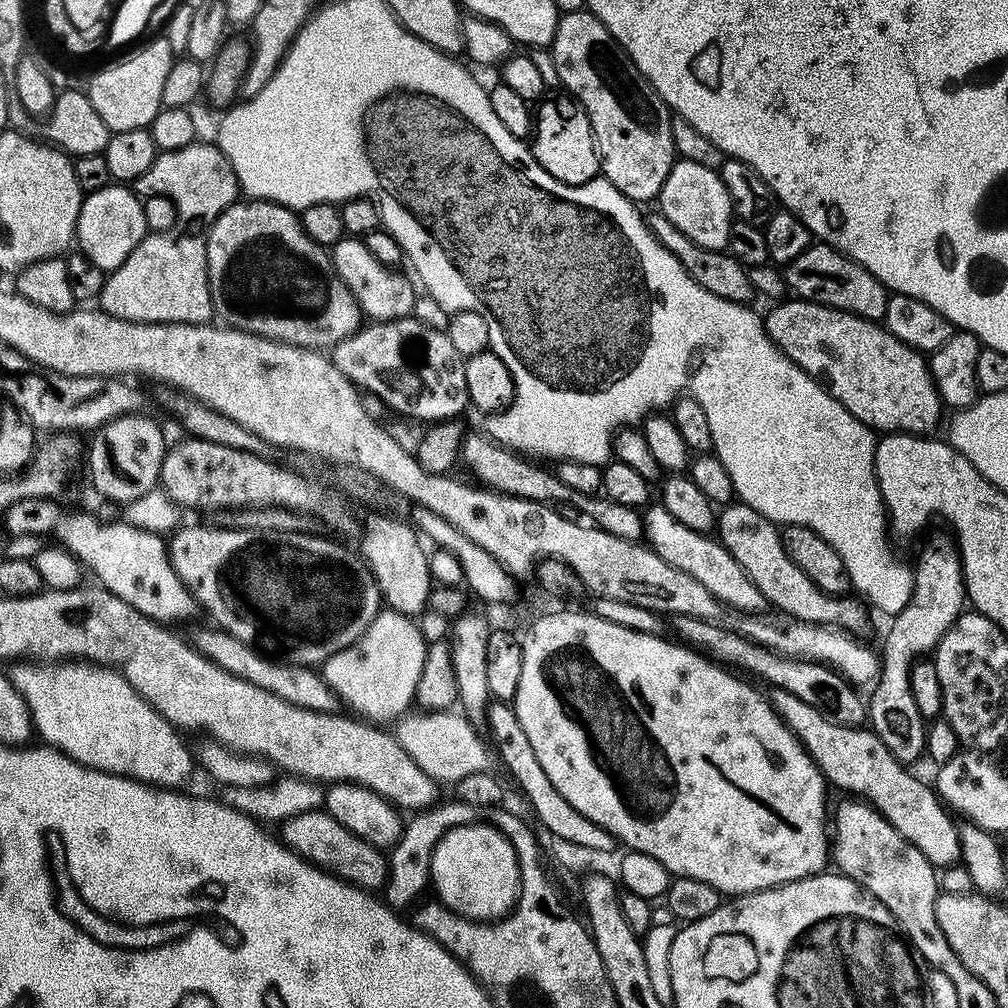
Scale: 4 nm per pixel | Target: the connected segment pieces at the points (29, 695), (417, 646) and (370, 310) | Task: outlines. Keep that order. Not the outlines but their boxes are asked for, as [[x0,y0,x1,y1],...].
[[7,662,196,790],[322,610,428,726],[330,238,417,322]]

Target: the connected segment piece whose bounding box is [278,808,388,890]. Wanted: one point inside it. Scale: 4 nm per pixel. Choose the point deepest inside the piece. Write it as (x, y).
(317, 836)

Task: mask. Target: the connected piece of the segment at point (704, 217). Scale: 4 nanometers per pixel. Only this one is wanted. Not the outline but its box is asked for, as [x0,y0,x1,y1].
[658,159,734,250]

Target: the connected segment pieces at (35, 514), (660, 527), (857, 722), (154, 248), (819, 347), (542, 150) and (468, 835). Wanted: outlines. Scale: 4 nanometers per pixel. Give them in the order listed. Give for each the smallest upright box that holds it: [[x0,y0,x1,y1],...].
[[2,498,198,626],[642,502,766,614],[674,616,868,728],[98,142,241,324],[763,298,942,434],[530,94,600,184],[429,822,520,922]]

